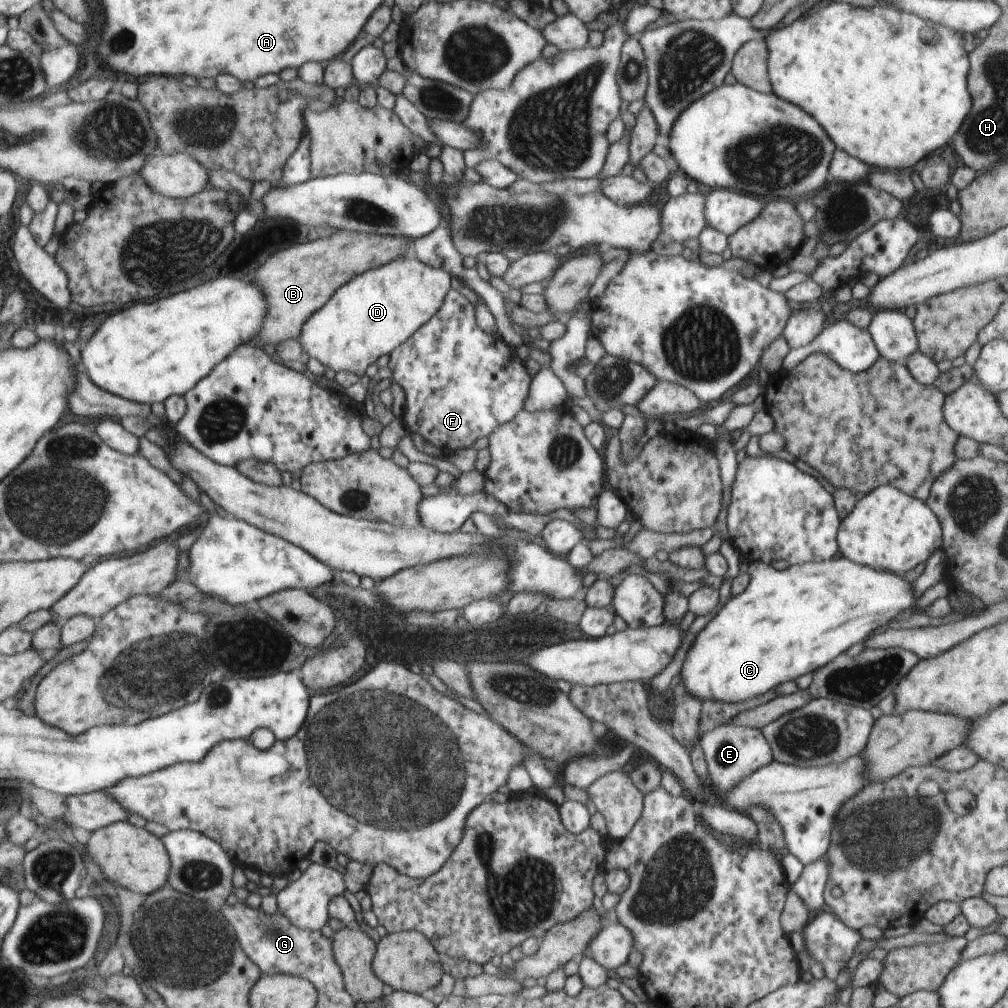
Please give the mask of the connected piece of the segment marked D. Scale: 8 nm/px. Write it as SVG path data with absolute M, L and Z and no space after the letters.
M400 257L388 264L366 271L343 284L321 309L310 315L300 331L298 342L309 358L316 358L326 368L354 373L361 378L366 368L382 354L390 354L406 342L440 308L451 289L452 275L445 270L422 264L417 258Z

